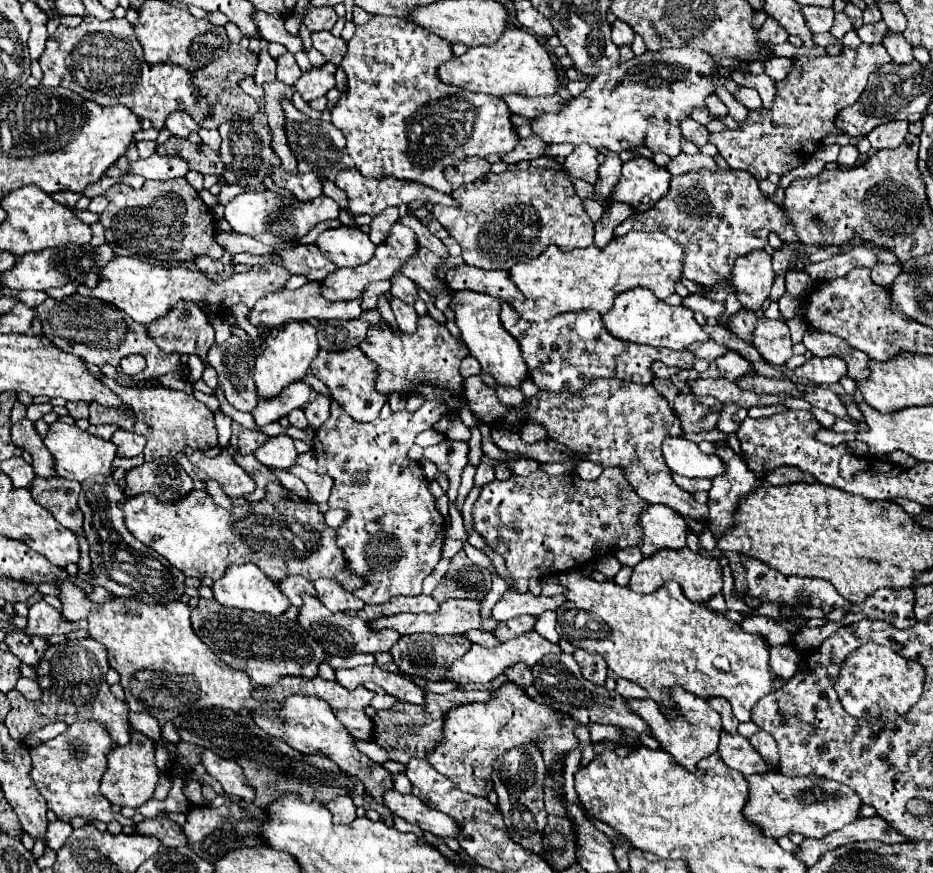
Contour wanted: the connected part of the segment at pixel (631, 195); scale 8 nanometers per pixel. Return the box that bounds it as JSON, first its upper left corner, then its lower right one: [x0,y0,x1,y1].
[614,156,672,210]

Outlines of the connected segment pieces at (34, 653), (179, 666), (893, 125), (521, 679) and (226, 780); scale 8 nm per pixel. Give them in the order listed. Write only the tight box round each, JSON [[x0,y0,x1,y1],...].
[[4,630,50,668],[58,584,254,722],[866,122,908,150],[506,664,532,688],[202,750,256,802]]

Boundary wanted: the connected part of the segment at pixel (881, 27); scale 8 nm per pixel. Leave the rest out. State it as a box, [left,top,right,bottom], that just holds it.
[856,20,888,44]

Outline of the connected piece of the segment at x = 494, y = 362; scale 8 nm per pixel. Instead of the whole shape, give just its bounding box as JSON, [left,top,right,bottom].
[450,292,528,388]

